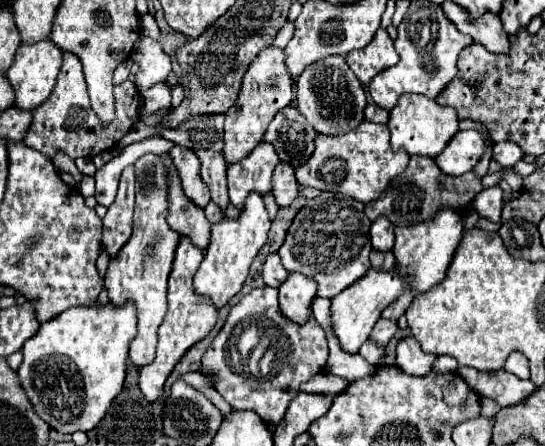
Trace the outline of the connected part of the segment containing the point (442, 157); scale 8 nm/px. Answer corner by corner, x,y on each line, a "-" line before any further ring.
458,130
446,150
436,156
436,164
448,176
460,176
476,166
484,152
484,138
476,130

